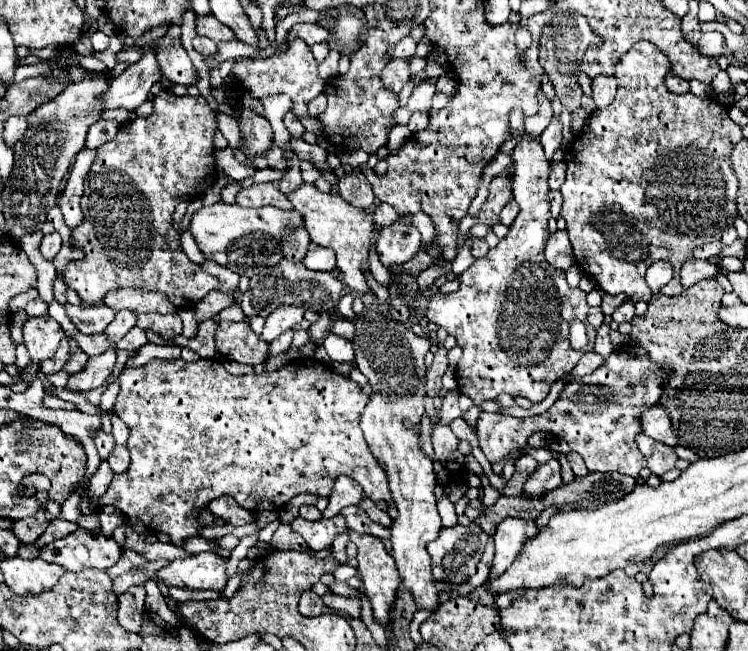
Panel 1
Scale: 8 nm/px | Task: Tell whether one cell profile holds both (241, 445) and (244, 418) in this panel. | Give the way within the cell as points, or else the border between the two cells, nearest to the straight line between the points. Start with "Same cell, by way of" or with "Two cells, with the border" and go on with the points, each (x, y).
Same cell, by way of (253, 432)

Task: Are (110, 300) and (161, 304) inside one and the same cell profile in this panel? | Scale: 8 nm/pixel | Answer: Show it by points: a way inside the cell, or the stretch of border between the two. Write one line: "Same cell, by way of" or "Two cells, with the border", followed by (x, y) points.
Same cell, by way of (136, 300)

